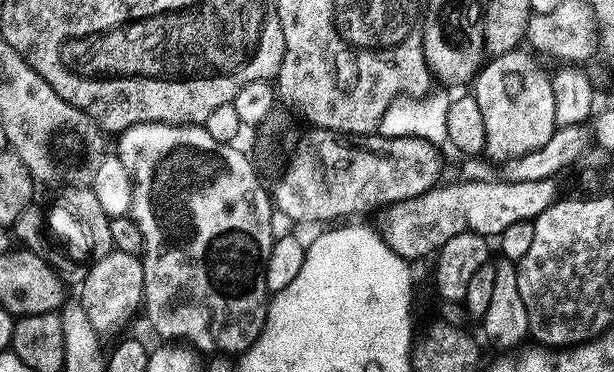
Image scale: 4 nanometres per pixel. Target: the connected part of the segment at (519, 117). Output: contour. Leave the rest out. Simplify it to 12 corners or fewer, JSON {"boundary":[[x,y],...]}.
{"boundary":[[523,50],[493,56],[474,95],[483,155],[511,162],[558,125],[551,79]]}

